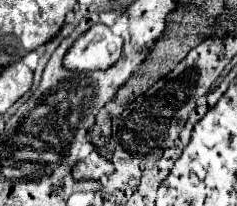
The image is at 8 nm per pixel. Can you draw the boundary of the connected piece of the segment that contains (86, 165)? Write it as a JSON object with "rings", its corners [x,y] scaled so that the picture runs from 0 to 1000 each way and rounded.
{"rings":[[[392,728],[367,767],[333,777],[316,806],[308,806],[308,864],[426,864],[435,845],[468,845],[485,816],[477,796],[435,767],[409,728]]]}

